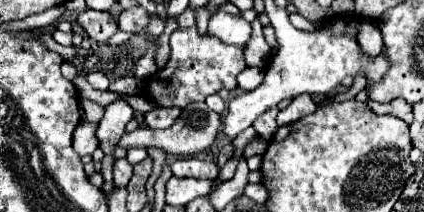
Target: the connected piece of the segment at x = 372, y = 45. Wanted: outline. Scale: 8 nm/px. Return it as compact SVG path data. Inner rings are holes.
M368 19L363 22L357 39L365 54L377 56L382 52L384 43L381 31L375 20Z

